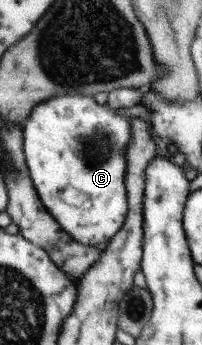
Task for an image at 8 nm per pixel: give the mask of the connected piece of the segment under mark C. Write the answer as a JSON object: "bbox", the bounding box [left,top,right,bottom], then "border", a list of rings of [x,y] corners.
{"bbox":[23,96,131,247],"border":[[[58,96],[35,108],[23,134],[27,166],[47,210],[79,244],[105,247],[127,212],[123,148],[131,138],[129,118],[99,106],[92,96]]]}

